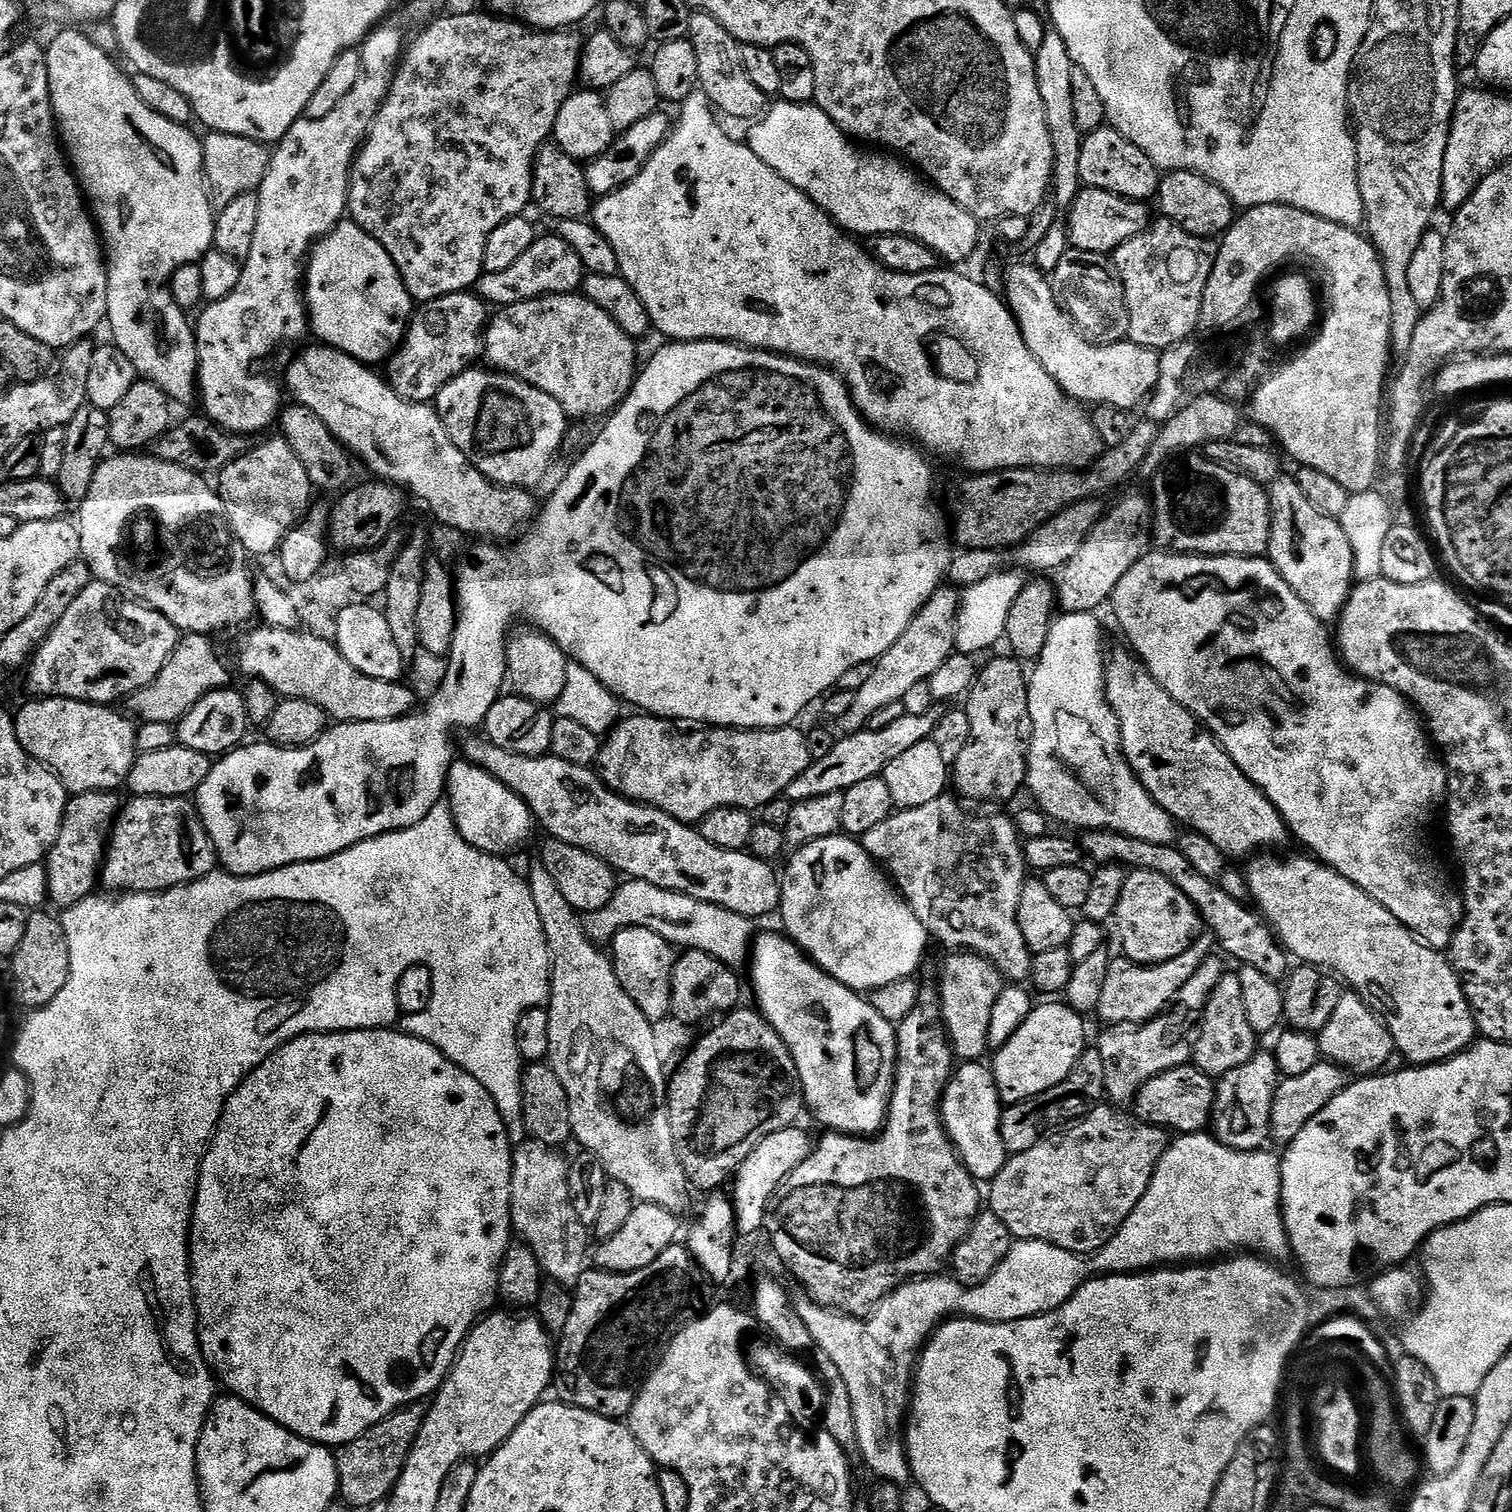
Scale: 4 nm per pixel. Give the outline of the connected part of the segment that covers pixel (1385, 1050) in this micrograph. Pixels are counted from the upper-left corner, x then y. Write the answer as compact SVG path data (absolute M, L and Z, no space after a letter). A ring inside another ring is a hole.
M1348 990L1341 995L1330 1022L1318 1033L1321 1057L1329 1064L1336 1064L1356 1078L1375 1076L1389 1067L1388 1059L1394 1056L1396 1044L1384 1021L1357 992Z

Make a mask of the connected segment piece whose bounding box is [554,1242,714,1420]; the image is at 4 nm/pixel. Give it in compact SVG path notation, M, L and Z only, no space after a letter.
M680 1242L662 1250L662 1254L658 1254L658 1258L650 1262L650 1266L642 1266L642 1270L585 1270L582 1278L574 1286L570 1318L566 1318L566 1326L564 1331L559 1333L558 1347L554 1352L559 1369L554 1376L554 1392L560 1395L557 1396L559 1403L609 1416L612 1420L627 1417L653 1367L658 1350L665 1347L669 1337L680 1331L686 1317L692 1318L703 1313L706 1306L713 1303L712 1291L712 1281L705 1277L702 1269L696 1265L695 1258Z

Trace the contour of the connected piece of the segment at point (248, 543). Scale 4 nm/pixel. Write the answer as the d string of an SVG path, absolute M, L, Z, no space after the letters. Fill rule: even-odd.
M283 438L275 439L257 448L255 445L218 472L218 491L224 503L223 515L228 516L227 527L231 528L236 543L252 558L268 556L271 552L273 555L314 500L306 466L302 466L298 454L290 450Z

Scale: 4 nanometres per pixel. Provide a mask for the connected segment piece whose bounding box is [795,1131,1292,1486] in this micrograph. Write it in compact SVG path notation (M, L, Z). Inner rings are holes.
M1207 1131L1189 1132L1177 1135L1171 1141L1170 1147L1164 1151L1162 1158L1158 1162L1158 1166L1154 1170L1154 1178L1150 1182L1146 1194L1142 1194L1142 1202L1138 1202L1138 1206L1134 1206L1130 1218L1126 1218L1126 1222L1122 1222L1122 1226L1116 1229L1114 1238L1110 1238L1110 1242L1101 1252L1089 1257L1075 1256L1072 1252L1067 1252L1058 1246L1047 1244L1041 1240L1022 1240L1013 1243L1010 1254L1006 1254L1006 1258L1002 1258L998 1270L994 1270L994 1274L990 1274L990 1278L986 1278L986 1282L982 1282L982 1286L967 1288L959 1284L955 1278L948 1274L937 1274L909 1280L908 1283L895 1288L883 1302L876 1305L874 1311L867 1319L845 1316L843 1312L838 1312L831 1308L823 1308L821 1304L813 1304L807 1298L797 1299L795 1305L798 1314L802 1318L802 1322L806 1322L806 1330L810 1330L810 1334L814 1334L816 1346L821 1348L826 1354L830 1354L830 1362L834 1362L834 1366L838 1366L838 1370L842 1373L842 1378L846 1382L846 1390L850 1390L854 1426L858 1430L858 1442L856 1446L859 1455L864 1455L864 1460L868 1463L869 1470L876 1475L876 1478L889 1480L891 1484L904 1486L907 1485L906 1482L909 1483L910 1469L908 1466L908 1453L904 1446L902 1425L905 1423L906 1413L910 1407L910 1389L914 1383L914 1369L918 1363L918 1353L923 1349L928 1337L945 1320L949 1318L967 1318L969 1320L988 1320L991 1324L1005 1324L1006 1322L1014 1322L1015 1320L1025 1320L1028 1316L1041 1316L1043 1312L1052 1312L1055 1308L1060 1308L1087 1280L1093 1279L1097 1274L1131 1274L1145 1270L1155 1270L1161 1266L1184 1266L1189 1262L1212 1262L1217 1258L1224 1258L1229 1254L1239 1253L1241 1250L1248 1254L1259 1254L1261 1257L1267 1258L1272 1262L1284 1262L1280 1260L1289 1259L1292 1256L1292 1247L1288 1241L1286 1226L1284 1225L1284 1211L1280 1208L1280 1156L1276 1154L1271 1156L1268 1150L1236 1152L1233 1149L1228 1149L1225 1144L1220 1144L1216 1141L1215 1136L1209 1134Z

